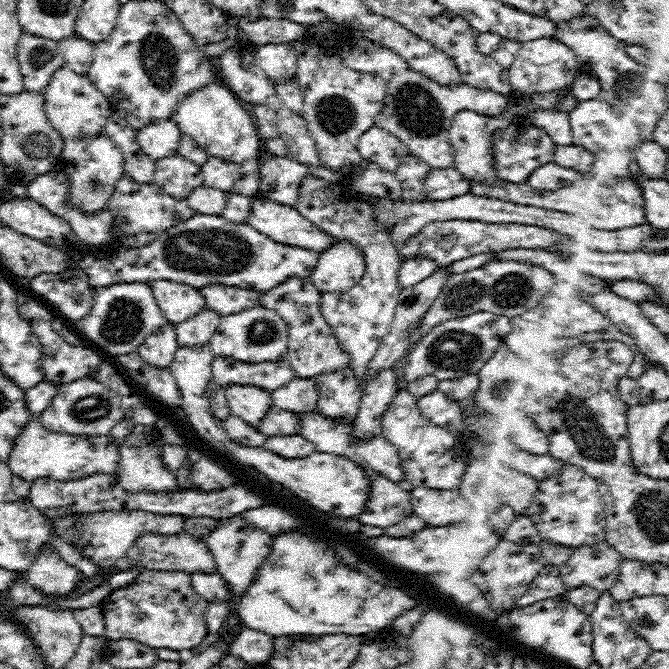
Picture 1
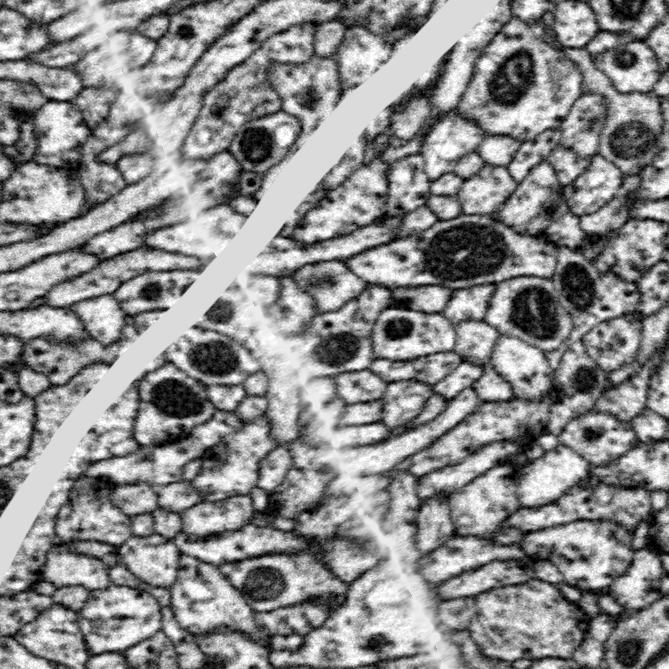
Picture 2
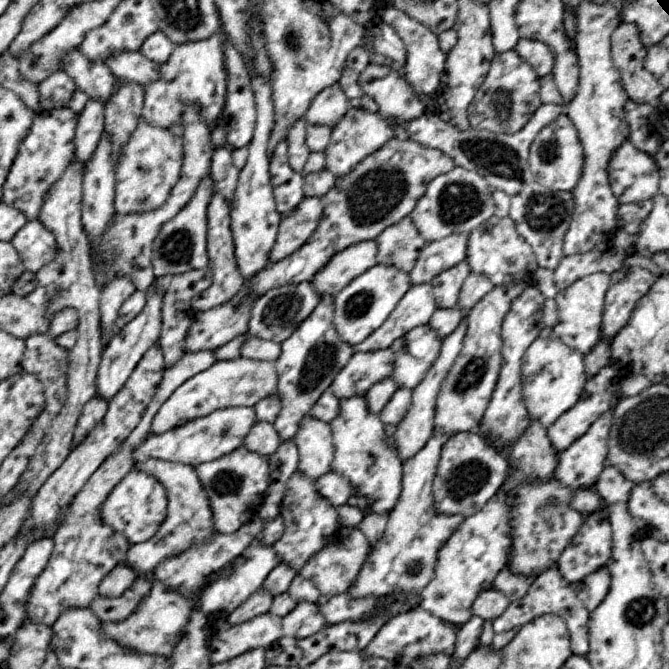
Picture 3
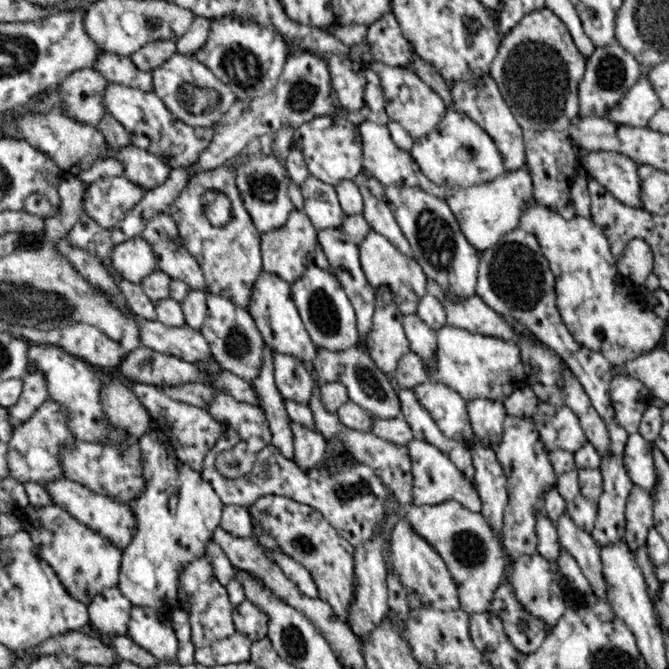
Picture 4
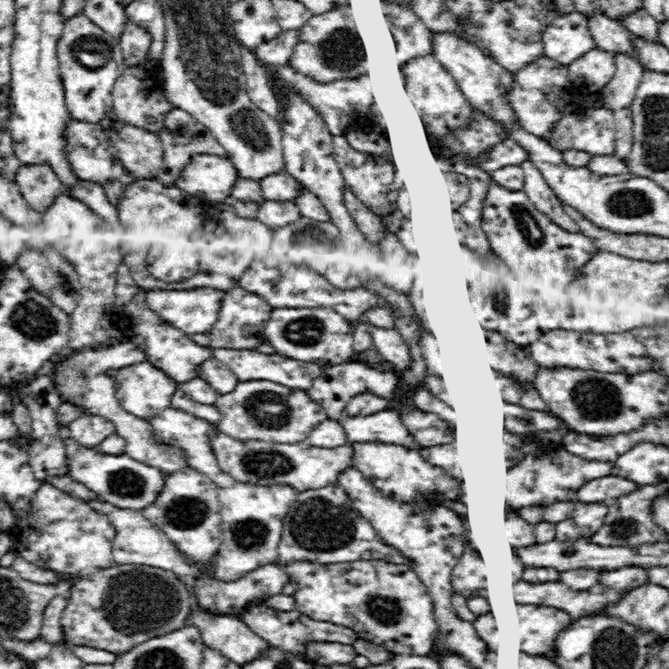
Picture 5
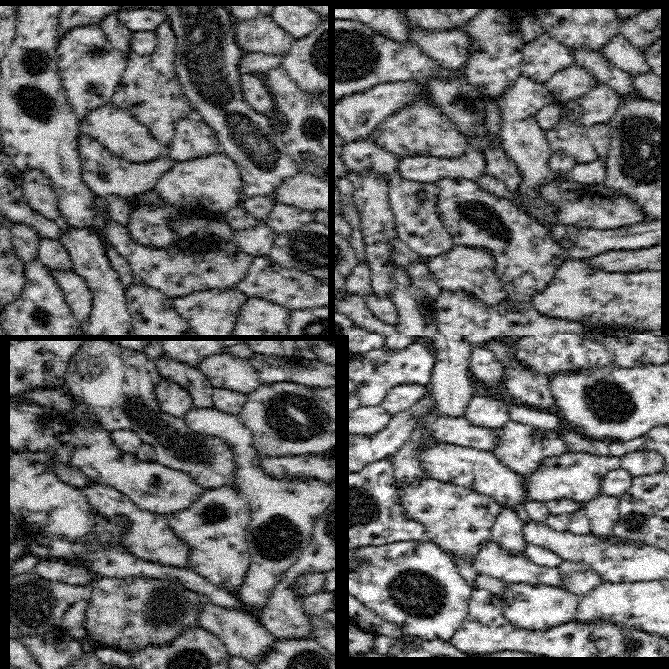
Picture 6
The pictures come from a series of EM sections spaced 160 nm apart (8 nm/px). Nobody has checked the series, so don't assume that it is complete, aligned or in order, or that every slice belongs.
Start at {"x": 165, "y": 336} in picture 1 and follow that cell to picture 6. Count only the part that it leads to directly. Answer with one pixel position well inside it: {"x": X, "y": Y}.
{"x": 174, "y": 400}

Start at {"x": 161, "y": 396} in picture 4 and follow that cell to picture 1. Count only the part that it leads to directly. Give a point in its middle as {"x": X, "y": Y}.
{"x": 376, "y": 146}

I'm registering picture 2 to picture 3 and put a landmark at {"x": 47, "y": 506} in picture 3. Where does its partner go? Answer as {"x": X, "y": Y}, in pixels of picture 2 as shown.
{"x": 3, "y": 287}

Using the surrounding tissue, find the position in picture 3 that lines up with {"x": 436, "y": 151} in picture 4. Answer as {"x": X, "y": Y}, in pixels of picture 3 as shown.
{"x": 543, "y": 359}

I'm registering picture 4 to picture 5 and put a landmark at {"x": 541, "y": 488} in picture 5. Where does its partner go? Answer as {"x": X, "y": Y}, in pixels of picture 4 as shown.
{"x": 544, "y": 474}

